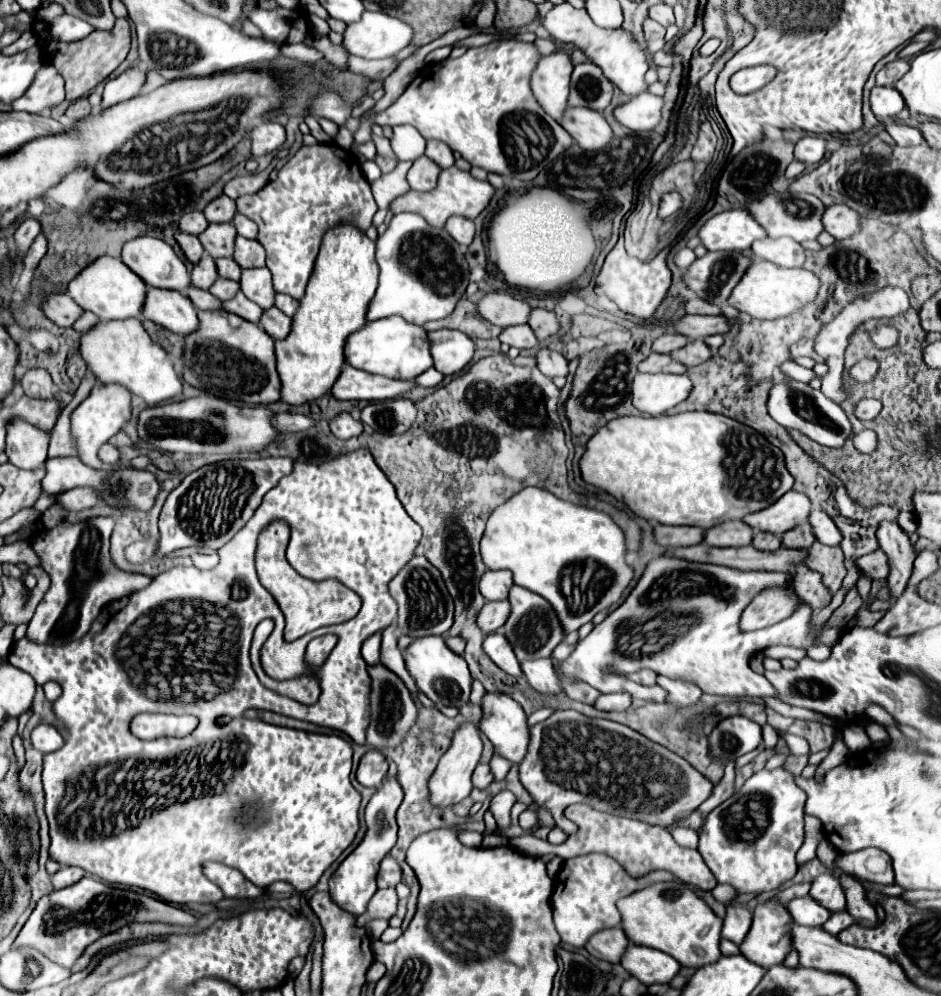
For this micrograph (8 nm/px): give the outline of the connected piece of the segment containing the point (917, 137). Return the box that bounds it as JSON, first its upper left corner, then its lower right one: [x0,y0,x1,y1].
[886,122,924,146]

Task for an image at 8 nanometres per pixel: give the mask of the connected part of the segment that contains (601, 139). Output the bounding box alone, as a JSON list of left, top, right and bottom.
[560,106,612,150]

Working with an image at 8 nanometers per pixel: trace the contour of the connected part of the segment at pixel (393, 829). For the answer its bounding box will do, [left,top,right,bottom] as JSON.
[330,776,404,916]

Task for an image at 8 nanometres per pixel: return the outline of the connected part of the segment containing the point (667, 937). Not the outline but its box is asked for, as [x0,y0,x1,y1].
[616,880,722,968]

